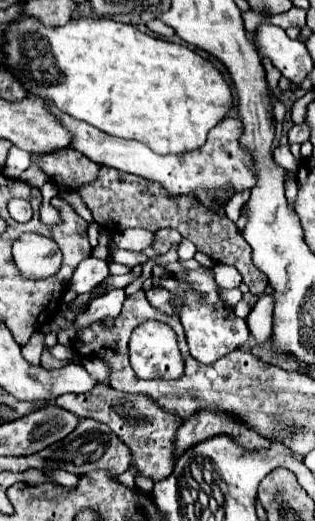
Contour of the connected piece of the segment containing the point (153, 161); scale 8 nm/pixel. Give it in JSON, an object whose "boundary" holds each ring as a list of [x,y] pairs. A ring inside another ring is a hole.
{"boundary":[[[50,107],[52,113],[56,113],[62,123],[68,127],[68,131],[74,133],[74,143],[72,147],[80,153],[84,153],[88,159],[92,159],[98,165],[106,165],[106,167],[114,167],[118,171],[124,173],[134,173],[140,175],[148,181],[158,183],[162,189],[166,189],[168,195],[180,197],[192,197],[196,199],[200,205],[204,205],[206,209],[212,209],[218,213],[218,209],[230,199],[230,195],[246,191],[248,187],[254,185],[254,175],[248,169],[246,163],[246,153],[240,151],[240,121],[226,117],[222,119],[208,135],[208,141],[204,143],[204,147],[196,149],[196,151],[188,151],[188,153],[180,153],[180,155],[156,155],[154,151],[150,151],[144,143],[140,141],[128,141],[128,139],[120,139],[120,137],[112,137],[106,135],[104,131],[76,121],[64,113],[60,113],[56,107]]]}

